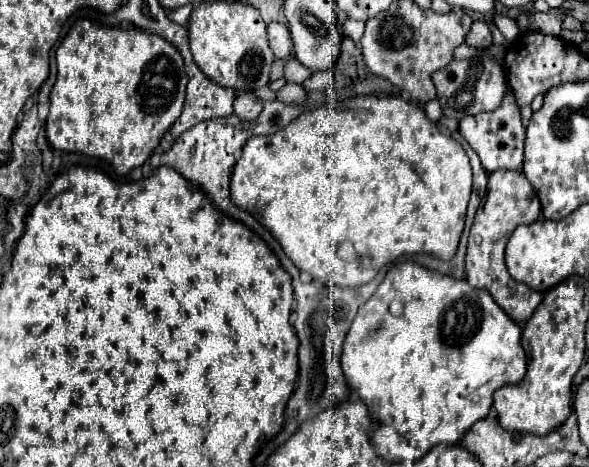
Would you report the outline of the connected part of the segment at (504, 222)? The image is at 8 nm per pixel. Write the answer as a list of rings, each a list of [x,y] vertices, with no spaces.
[[[500,169],[490,173],[486,197],[476,211],[474,225],[468,237],[468,253],[466,253],[466,281],[472,287],[480,287],[490,291],[496,303],[516,321],[520,327],[532,317],[536,307],[542,301],[542,293],[532,291],[530,287],[516,283],[504,265],[504,249],[512,235],[512,231],[522,223],[534,223],[540,219],[540,199],[534,187],[528,183],[522,171],[508,171]]]

